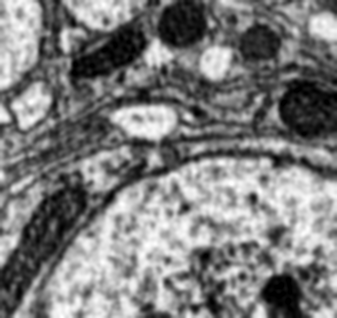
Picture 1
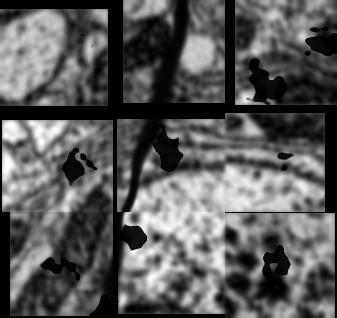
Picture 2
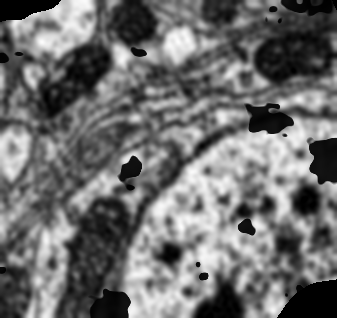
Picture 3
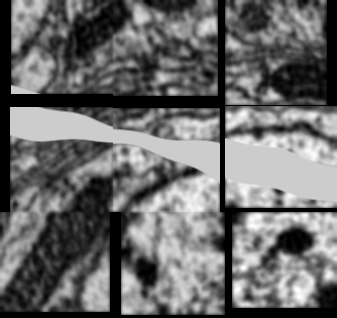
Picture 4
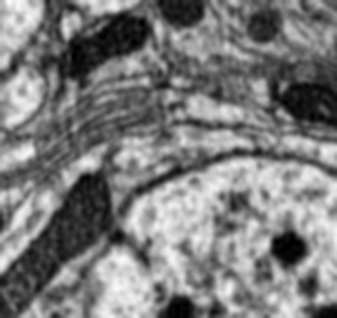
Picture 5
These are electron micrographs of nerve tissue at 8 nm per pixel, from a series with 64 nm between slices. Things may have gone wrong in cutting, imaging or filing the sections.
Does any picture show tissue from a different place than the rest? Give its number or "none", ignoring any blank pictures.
none

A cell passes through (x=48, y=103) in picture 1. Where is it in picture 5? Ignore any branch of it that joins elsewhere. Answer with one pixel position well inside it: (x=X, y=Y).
(x=15, y=102)

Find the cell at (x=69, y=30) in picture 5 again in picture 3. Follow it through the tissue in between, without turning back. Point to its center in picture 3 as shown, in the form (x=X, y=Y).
(x=33, y=74)

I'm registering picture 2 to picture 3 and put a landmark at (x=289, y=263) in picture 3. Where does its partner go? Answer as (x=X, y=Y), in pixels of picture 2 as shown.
(x=238, y=296)

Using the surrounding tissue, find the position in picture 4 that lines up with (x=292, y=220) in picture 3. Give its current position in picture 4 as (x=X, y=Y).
(x=275, y=253)

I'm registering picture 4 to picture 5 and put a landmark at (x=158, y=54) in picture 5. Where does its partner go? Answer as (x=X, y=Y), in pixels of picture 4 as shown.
(x=139, y=36)

